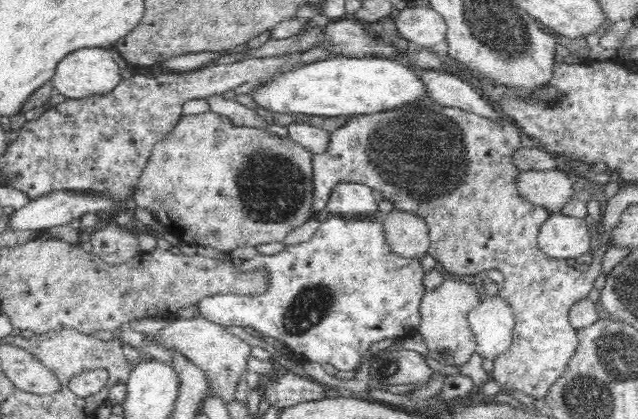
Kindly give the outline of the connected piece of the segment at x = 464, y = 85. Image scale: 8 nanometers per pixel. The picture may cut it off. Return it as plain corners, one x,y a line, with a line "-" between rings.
420,70
421,82
429,97
445,107
458,107
489,119
502,119
501,114
461,77
437,70

